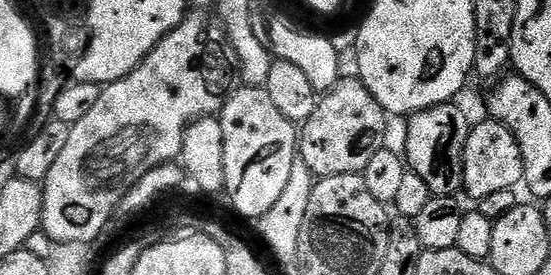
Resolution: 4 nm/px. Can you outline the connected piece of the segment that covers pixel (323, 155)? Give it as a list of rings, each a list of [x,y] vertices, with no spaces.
[[[342,77],[332,90],[320,95],[315,112],[299,130],[299,160],[317,178],[364,174],[371,156],[386,149],[385,109],[371,96],[360,77]]]

